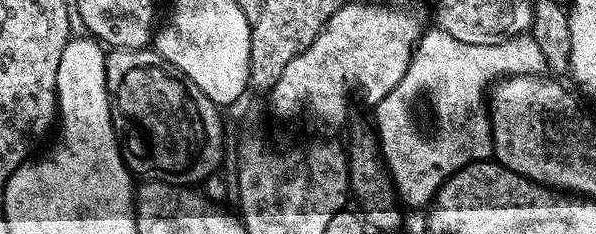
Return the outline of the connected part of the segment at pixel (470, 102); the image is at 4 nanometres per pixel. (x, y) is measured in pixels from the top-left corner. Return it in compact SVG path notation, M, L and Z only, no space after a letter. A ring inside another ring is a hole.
M438 28L432 29L431 34L423 33L421 39L414 48L414 54L410 57L408 68L405 69L404 76L401 77L400 82L396 88L392 89L392 92L388 96L384 97L380 103L376 104L372 110L373 124L377 128L378 138L380 144L383 147L383 153L385 155L386 167L390 174L393 176L395 190L397 190L399 199L410 208L413 206L425 207L433 201L434 195L437 194L439 187L441 187L447 179L450 178L452 172L456 172L456 169L464 167L465 164L474 163L476 160L486 159L493 157L494 154L494 123L496 121L495 115L491 113L492 102L486 99L486 86L490 86L493 82L498 82L501 78L506 78L505 80L513 80L517 77L537 77L543 75L547 70L549 57L542 46L539 45L536 38L528 34L523 34L521 36L516 36L514 38L502 40L499 43L494 44L484 44L482 42L469 42L463 41L461 38L452 36ZM427 95L428 100L432 106L434 112L434 120L436 122L434 126L434 132L432 138L423 138L421 130L416 126L415 122L412 121L412 110L414 108L414 101L418 98Z

